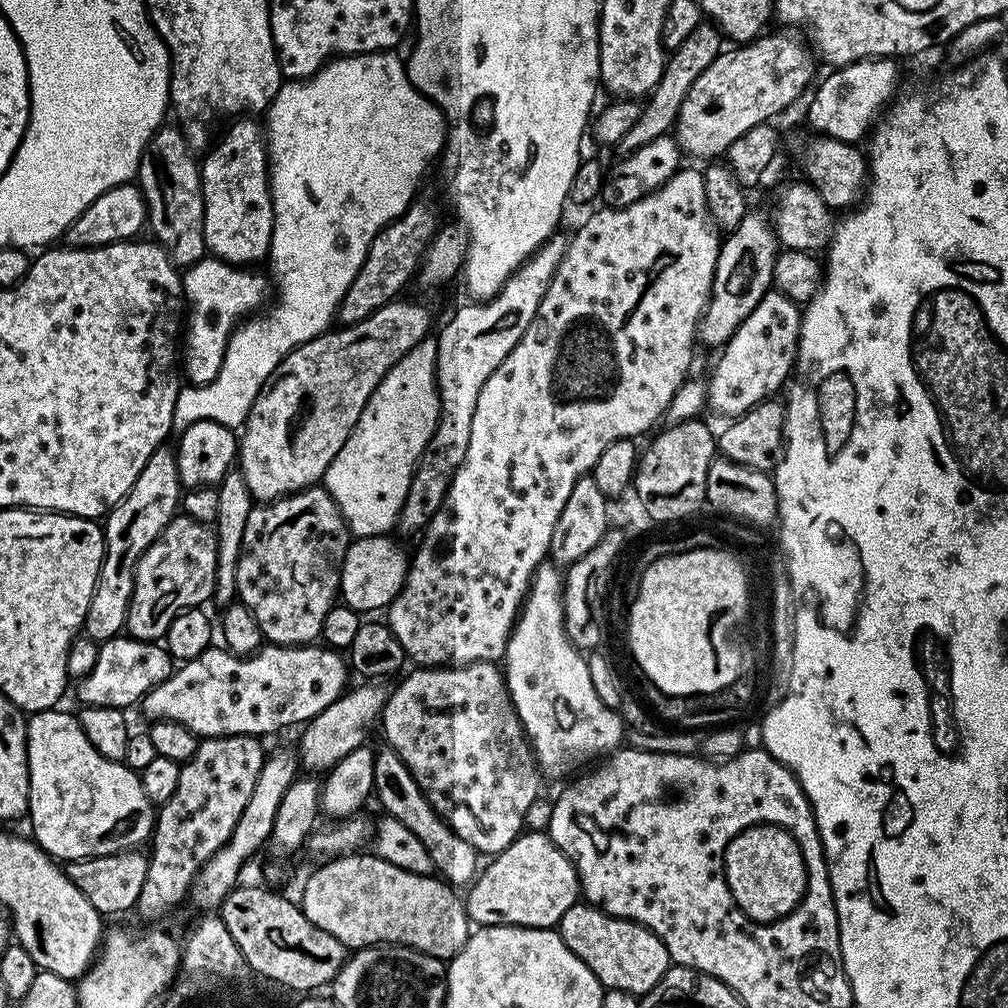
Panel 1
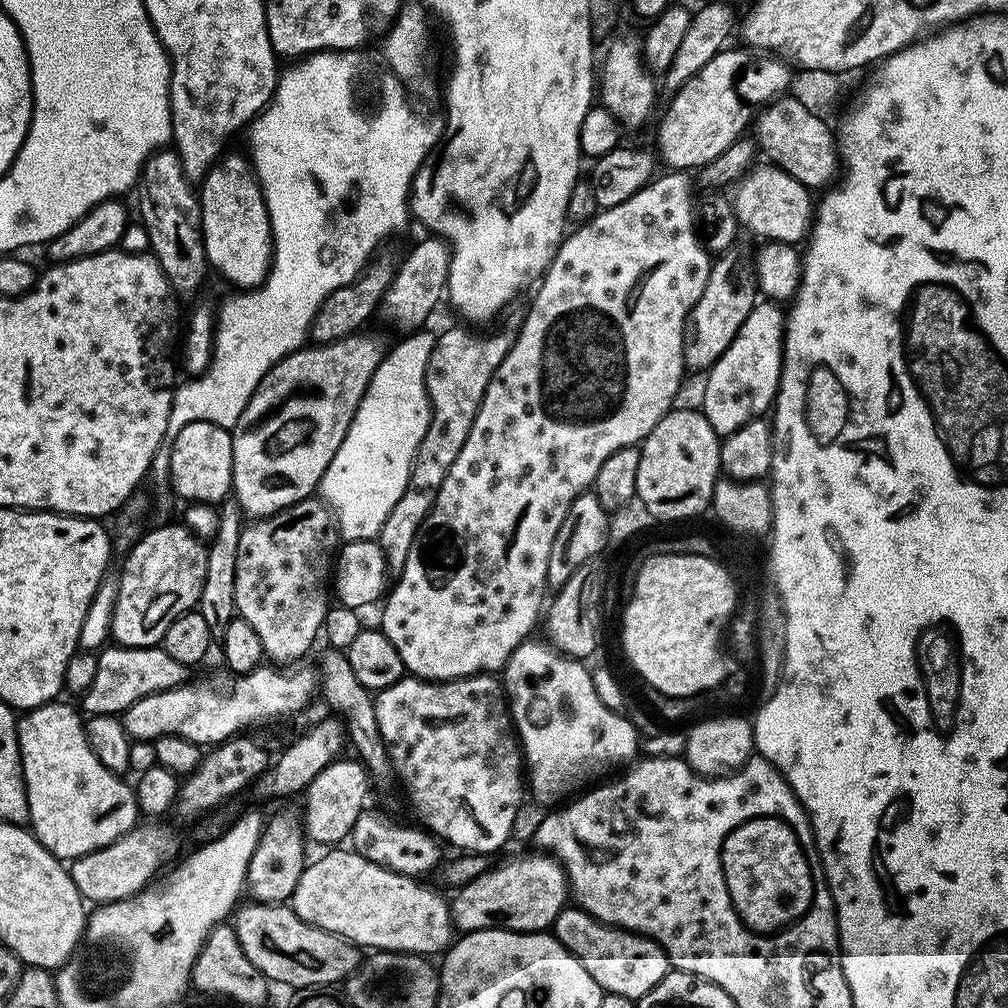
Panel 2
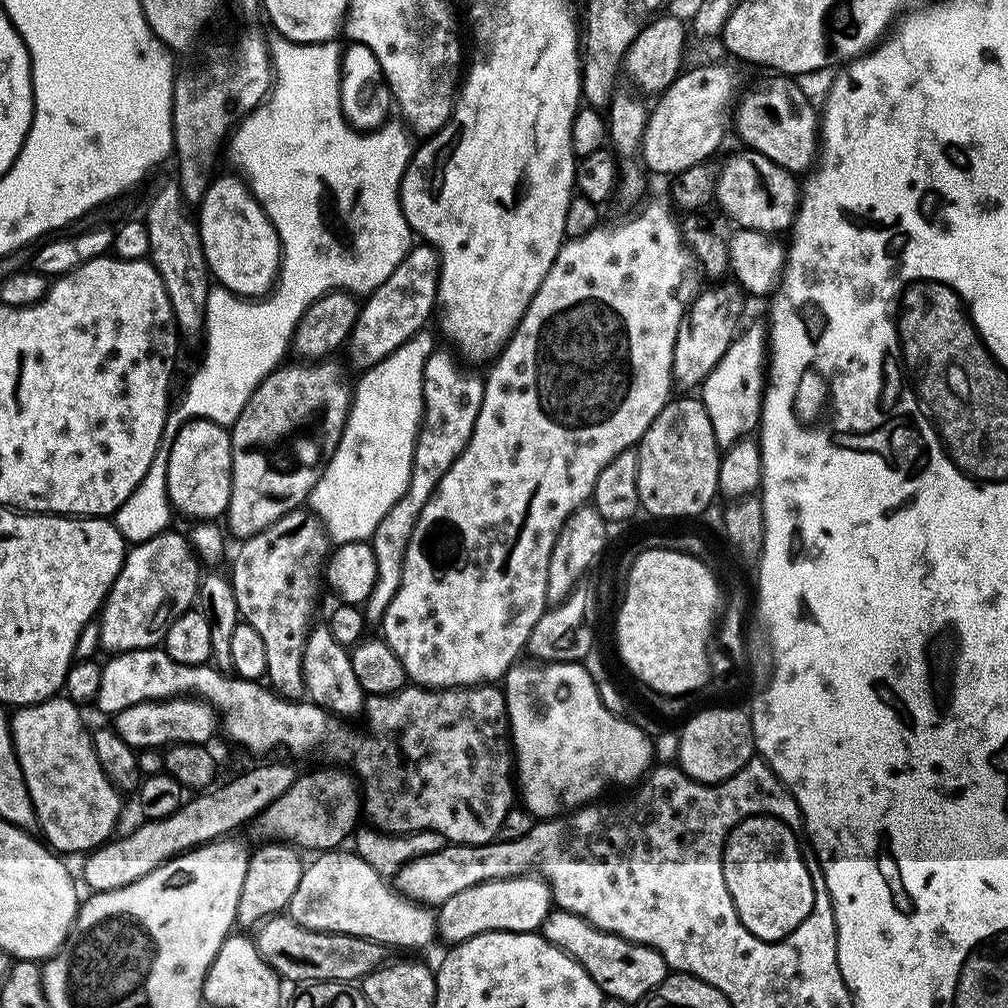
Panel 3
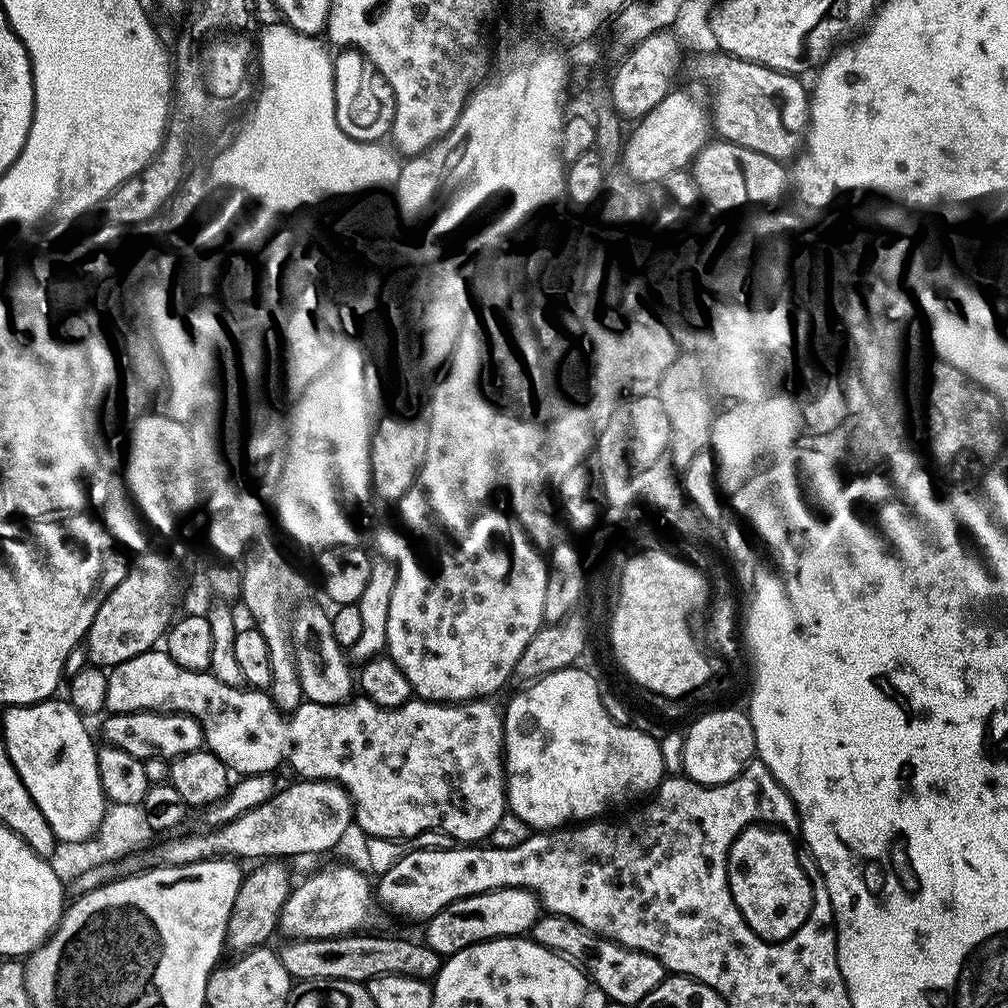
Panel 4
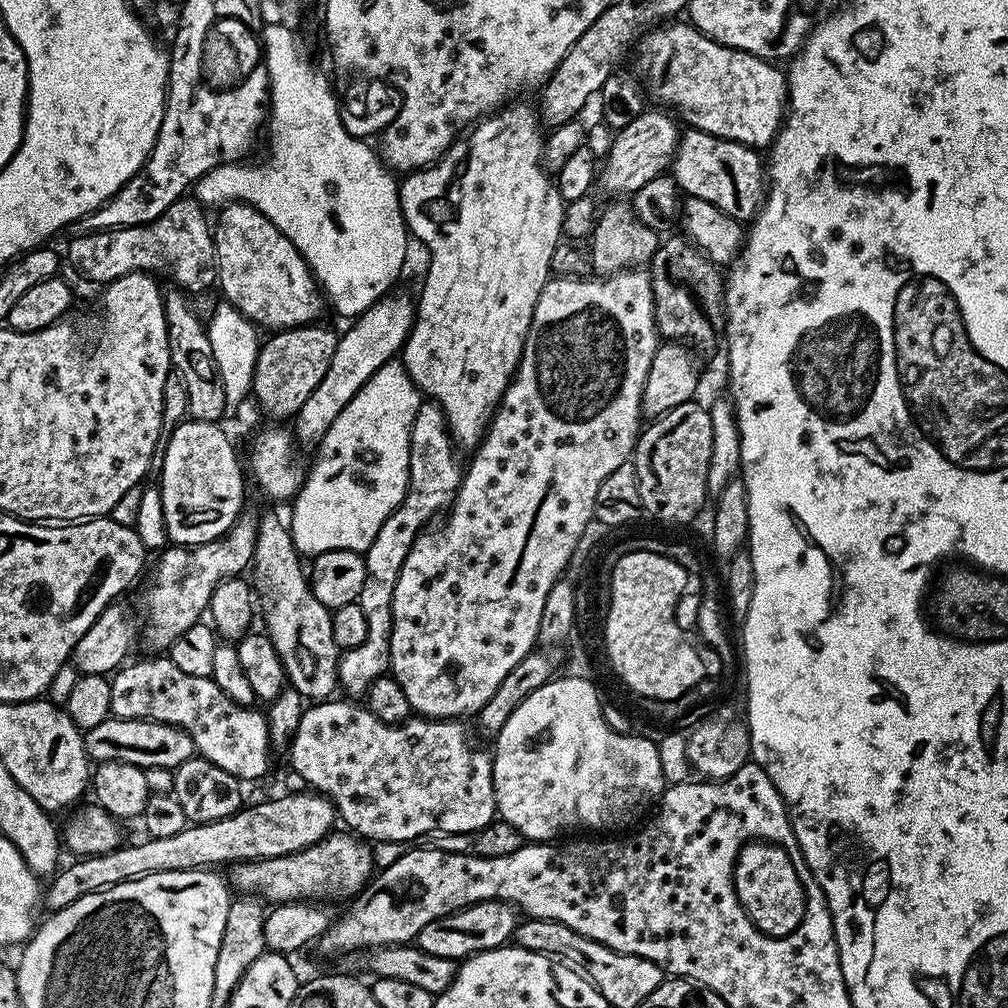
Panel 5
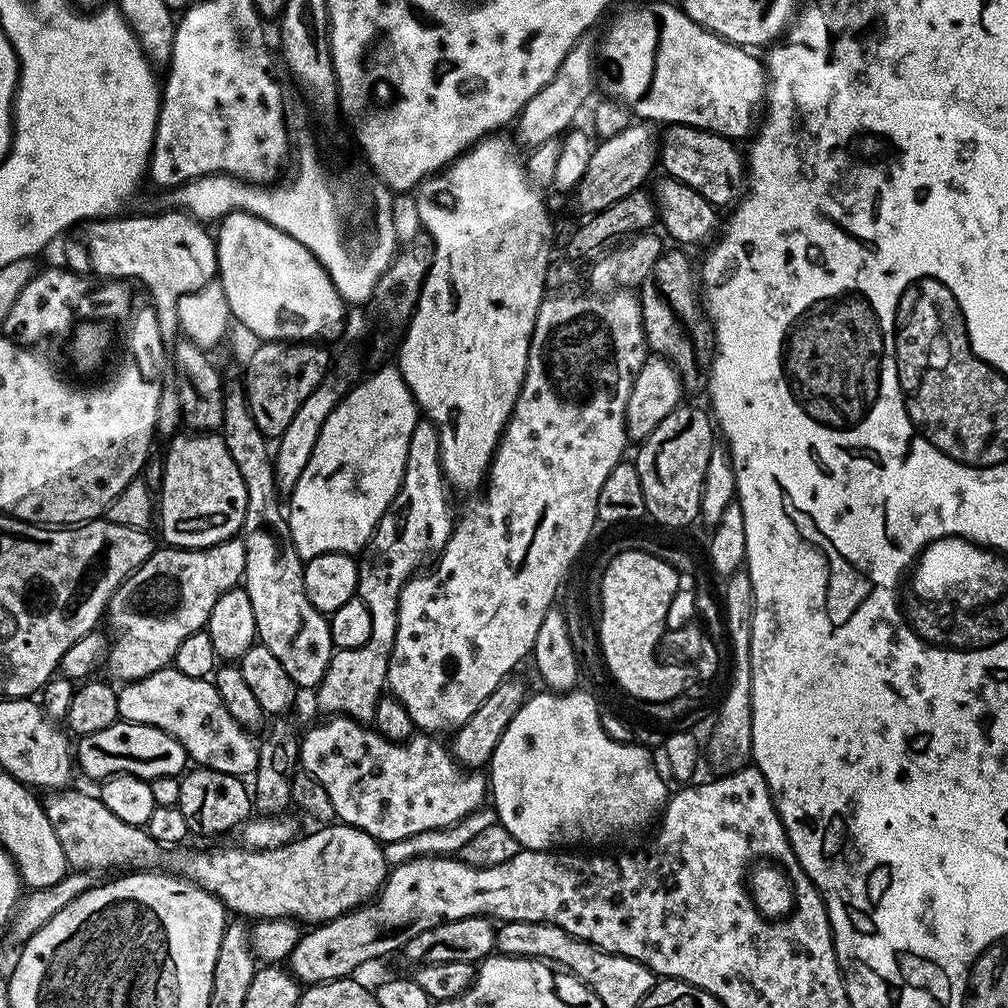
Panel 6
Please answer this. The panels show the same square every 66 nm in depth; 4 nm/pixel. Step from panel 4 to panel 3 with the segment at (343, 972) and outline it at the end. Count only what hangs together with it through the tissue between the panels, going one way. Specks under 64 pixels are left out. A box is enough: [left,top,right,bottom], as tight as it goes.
[254,914,386,982]

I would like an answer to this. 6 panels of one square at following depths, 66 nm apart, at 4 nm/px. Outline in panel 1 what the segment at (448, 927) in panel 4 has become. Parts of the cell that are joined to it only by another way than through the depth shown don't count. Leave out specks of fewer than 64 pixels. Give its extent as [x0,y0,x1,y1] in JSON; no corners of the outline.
[464,831,581,928]

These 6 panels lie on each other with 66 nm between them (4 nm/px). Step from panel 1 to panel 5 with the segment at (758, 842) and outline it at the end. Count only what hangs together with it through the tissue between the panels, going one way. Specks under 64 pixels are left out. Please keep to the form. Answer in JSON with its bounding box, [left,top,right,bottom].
[736,841,805,936]

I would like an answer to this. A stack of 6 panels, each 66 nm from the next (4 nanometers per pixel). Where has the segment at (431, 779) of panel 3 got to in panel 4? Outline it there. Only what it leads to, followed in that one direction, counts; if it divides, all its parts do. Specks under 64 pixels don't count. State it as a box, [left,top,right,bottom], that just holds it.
[106,650,506,842]

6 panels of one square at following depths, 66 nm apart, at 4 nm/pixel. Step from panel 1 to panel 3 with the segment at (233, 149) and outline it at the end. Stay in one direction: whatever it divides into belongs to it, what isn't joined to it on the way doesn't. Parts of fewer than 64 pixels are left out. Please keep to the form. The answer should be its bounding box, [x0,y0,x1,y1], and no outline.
[198,175,282,298]

